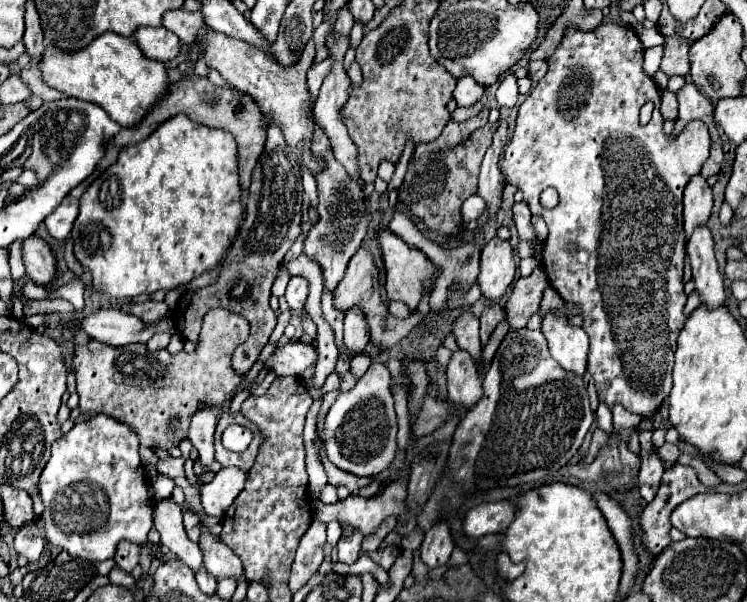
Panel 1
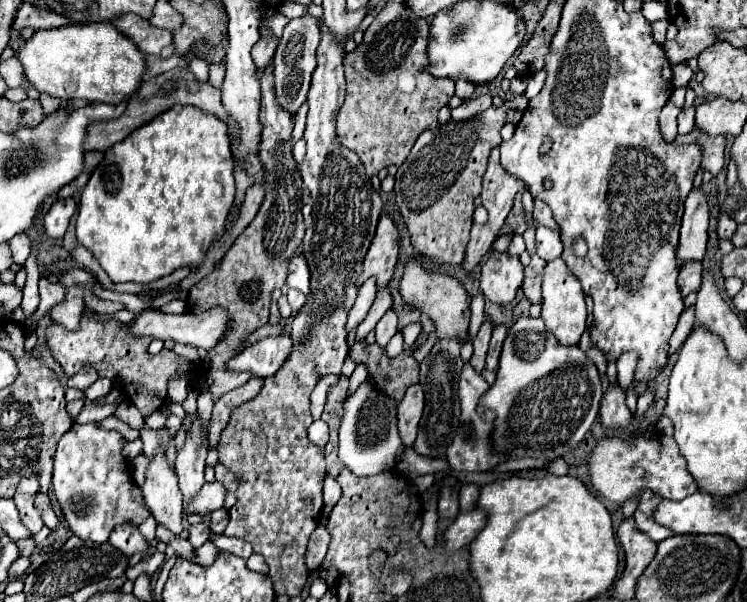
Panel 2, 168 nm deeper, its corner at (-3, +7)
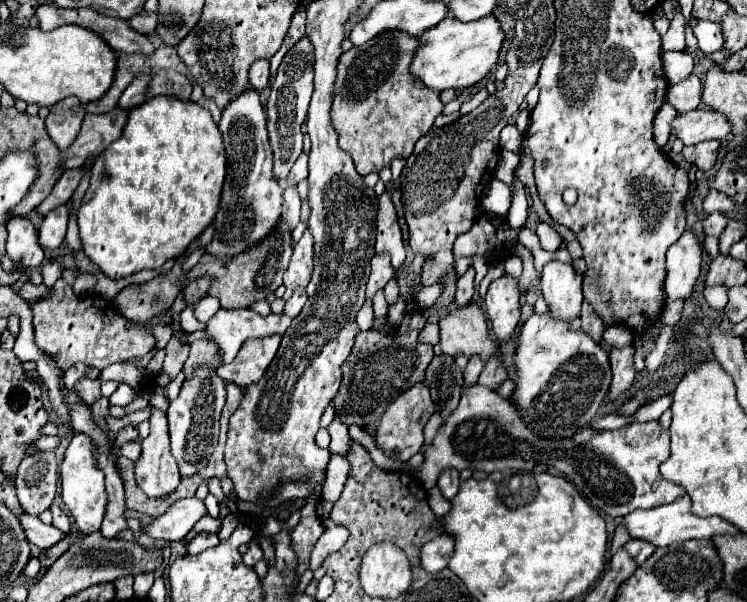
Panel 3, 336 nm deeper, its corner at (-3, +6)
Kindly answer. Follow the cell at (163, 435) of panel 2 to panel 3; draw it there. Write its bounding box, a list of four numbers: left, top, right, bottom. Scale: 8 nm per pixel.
[90,396,109,429]

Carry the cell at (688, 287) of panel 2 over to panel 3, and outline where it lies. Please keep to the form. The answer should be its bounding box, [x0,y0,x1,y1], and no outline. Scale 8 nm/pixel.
[659,300,683,326]

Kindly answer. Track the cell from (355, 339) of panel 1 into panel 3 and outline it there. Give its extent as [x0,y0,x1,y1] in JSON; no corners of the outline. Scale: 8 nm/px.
[367,254,395,298]

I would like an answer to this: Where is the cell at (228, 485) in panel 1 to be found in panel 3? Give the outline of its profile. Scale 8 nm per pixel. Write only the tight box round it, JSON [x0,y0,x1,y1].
[141,498,207,540]

